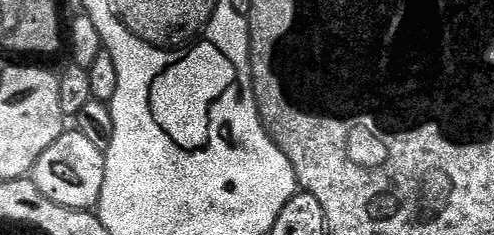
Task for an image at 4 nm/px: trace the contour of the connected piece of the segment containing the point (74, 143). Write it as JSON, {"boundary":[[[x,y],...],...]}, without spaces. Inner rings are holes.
{"boundary":[[[69,128],[59,136],[59,140],[55,140],[55,144],[51,144],[51,148],[47,148],[47,152],[43,152],[43,156],[39,156],[39,160],[32,168],[31,177],[33,183],[39,188],[39,192],[43,192],[43,196],[47,196],[47,200],[55,200],[55,204],[59,204],[63,208],[92,211],[103,192],[105,155],[102,147],[87,140],[87,136],[83,136],[80,129]]]}

